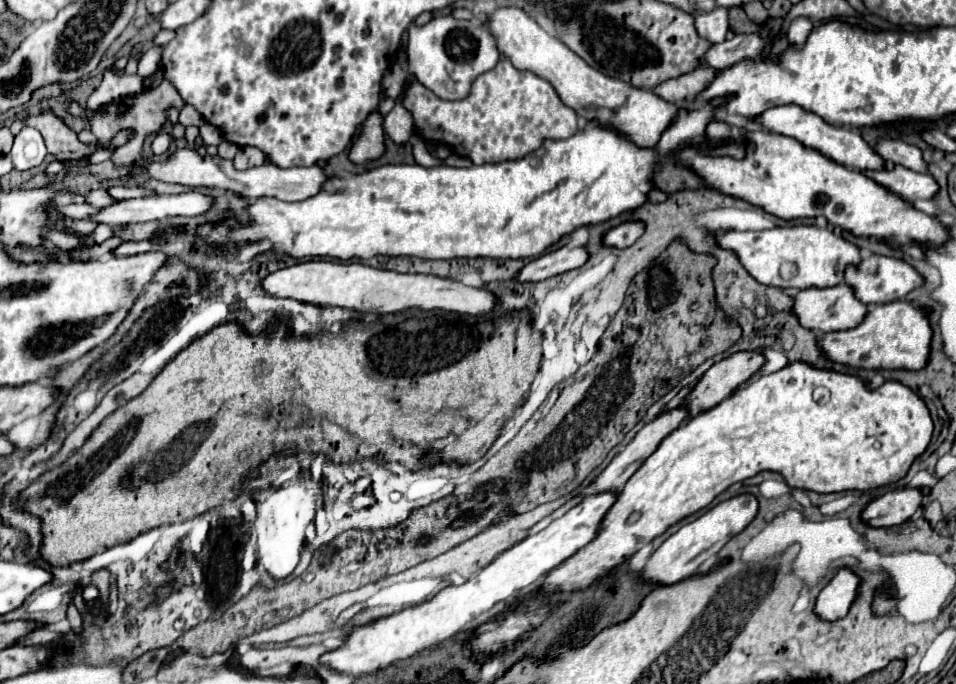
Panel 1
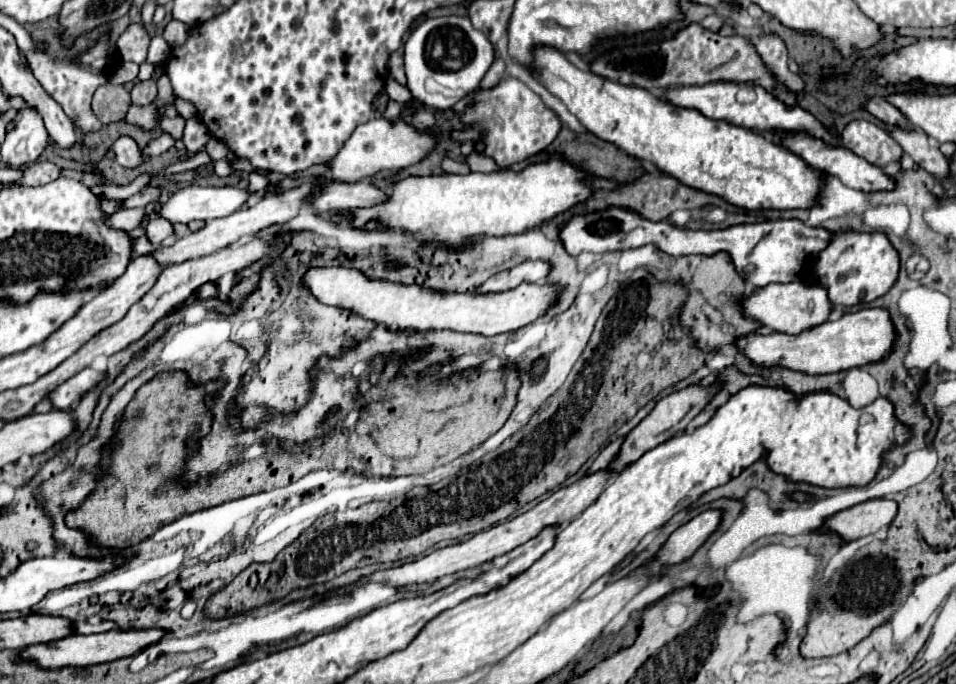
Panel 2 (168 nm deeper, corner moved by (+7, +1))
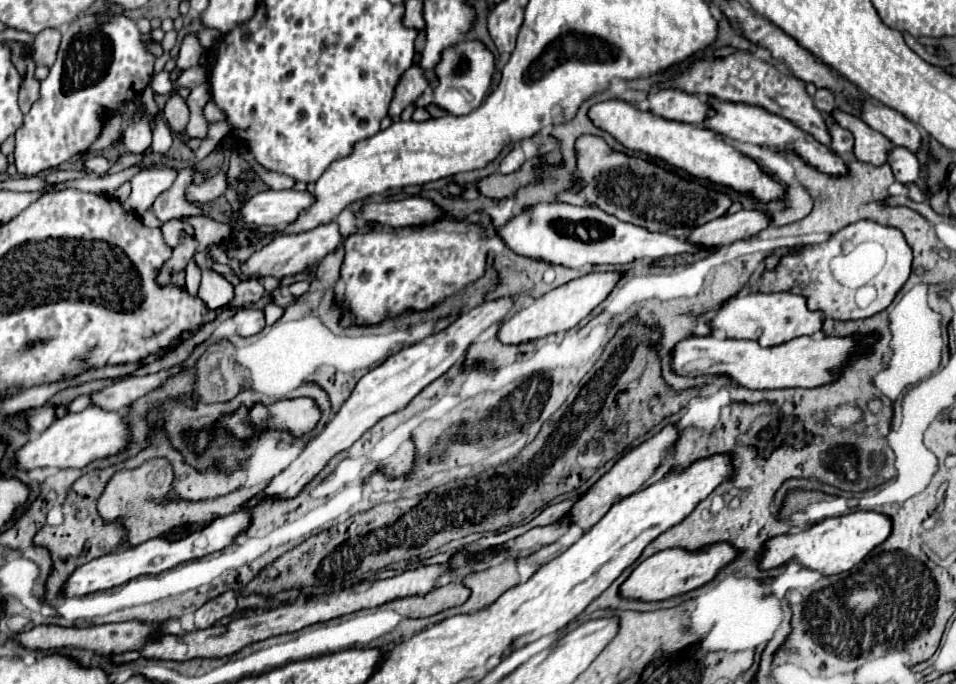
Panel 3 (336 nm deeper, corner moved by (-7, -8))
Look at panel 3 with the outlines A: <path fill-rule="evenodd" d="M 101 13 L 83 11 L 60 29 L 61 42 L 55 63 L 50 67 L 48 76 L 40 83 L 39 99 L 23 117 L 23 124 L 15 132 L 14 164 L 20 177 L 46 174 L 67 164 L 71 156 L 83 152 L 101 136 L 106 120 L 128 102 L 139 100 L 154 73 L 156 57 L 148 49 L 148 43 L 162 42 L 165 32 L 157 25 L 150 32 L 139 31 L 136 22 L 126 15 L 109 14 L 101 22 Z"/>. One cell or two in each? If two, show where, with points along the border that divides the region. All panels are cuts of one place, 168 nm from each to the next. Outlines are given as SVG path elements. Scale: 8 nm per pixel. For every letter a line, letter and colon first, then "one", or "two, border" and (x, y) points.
A: one

